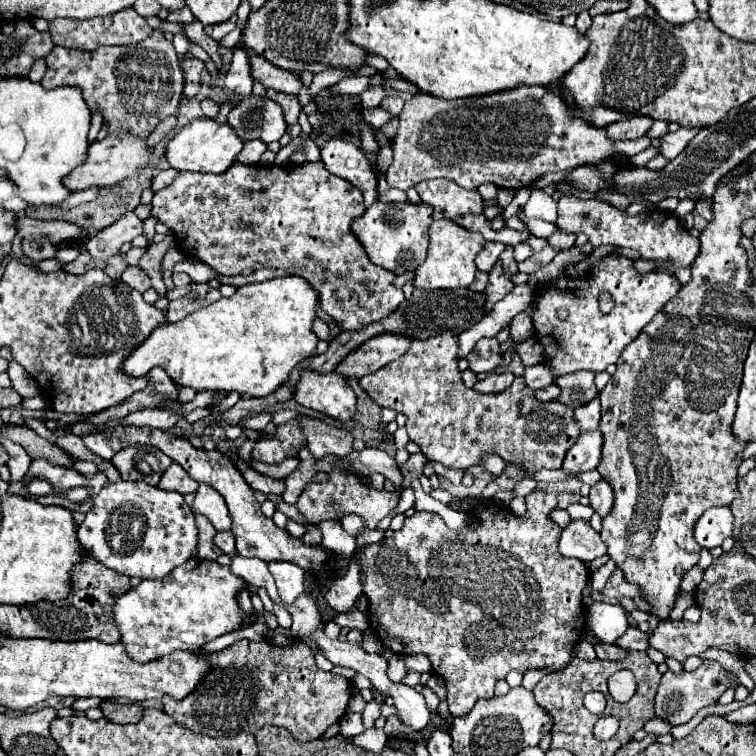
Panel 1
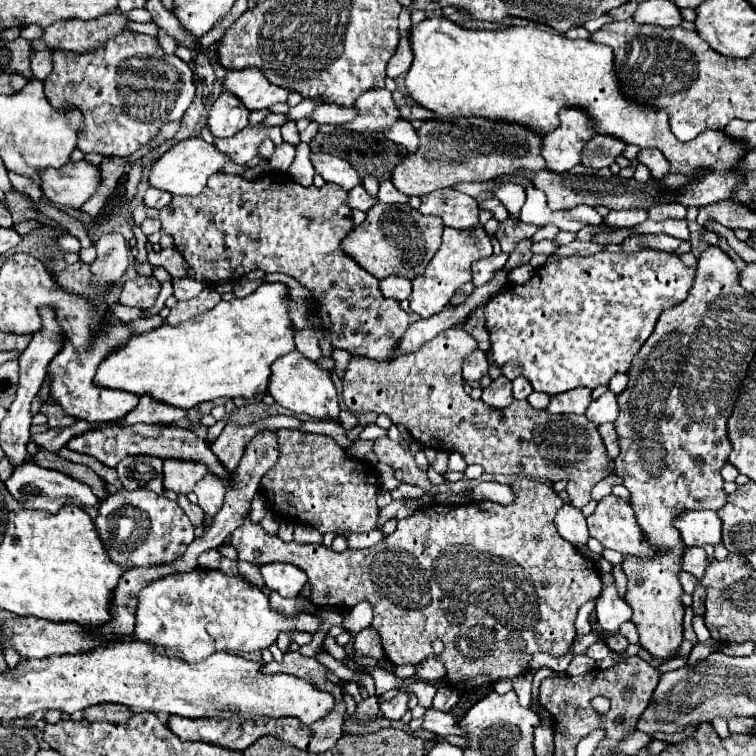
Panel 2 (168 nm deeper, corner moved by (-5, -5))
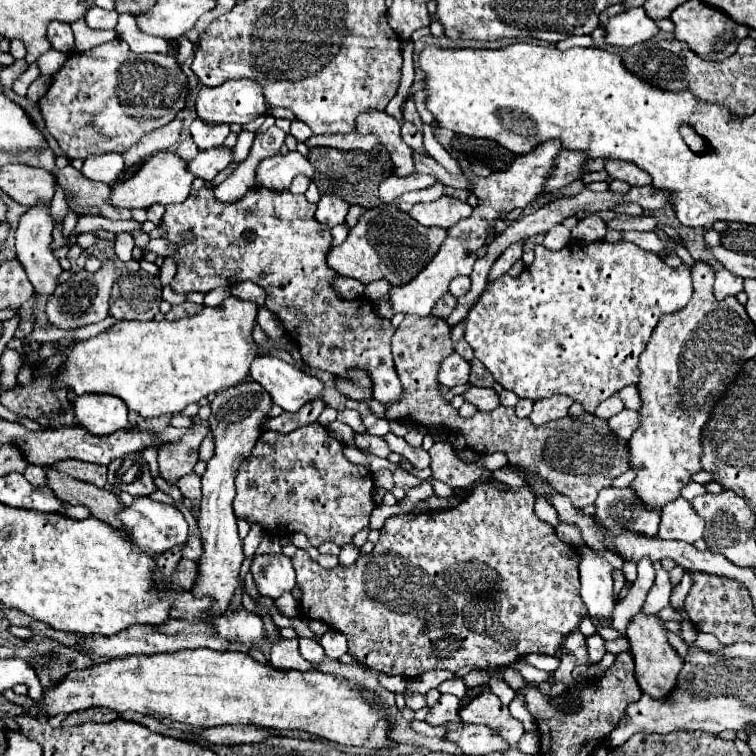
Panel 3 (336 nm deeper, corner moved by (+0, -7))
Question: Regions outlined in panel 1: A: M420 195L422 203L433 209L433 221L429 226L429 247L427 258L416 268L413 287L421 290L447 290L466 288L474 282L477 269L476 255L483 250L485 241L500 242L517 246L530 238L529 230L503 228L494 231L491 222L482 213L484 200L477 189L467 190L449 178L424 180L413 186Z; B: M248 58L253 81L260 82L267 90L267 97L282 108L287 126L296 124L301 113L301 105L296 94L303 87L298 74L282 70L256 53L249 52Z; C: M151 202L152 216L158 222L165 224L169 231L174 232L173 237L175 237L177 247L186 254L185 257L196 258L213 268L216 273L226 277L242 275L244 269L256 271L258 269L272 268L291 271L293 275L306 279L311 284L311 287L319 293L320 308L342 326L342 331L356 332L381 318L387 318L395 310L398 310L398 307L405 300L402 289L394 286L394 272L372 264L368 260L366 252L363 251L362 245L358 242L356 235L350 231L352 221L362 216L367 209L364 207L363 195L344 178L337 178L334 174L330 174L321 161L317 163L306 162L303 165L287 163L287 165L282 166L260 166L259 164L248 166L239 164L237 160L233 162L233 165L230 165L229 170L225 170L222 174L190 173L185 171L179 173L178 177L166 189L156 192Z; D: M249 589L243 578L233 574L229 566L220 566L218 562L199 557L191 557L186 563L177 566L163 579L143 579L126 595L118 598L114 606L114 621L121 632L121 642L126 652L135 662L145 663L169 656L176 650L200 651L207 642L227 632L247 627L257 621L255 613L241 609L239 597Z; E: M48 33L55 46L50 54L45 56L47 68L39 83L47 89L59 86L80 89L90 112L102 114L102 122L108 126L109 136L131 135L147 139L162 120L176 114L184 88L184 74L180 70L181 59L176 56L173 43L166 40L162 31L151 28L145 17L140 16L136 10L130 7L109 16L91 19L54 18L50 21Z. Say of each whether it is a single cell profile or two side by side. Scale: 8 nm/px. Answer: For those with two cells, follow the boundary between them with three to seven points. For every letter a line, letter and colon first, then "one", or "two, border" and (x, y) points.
A: two, border (433, 219), (447, 217), (467, 229), (477, 231), (485, 240)
B: two, border (267, 91), (270, 89), (295, 95)
C: one
D: one
E: two, border (153, 29), (145, 38), (133, 44), (102, 45), (91, 51), (60, 45), (55, 46)

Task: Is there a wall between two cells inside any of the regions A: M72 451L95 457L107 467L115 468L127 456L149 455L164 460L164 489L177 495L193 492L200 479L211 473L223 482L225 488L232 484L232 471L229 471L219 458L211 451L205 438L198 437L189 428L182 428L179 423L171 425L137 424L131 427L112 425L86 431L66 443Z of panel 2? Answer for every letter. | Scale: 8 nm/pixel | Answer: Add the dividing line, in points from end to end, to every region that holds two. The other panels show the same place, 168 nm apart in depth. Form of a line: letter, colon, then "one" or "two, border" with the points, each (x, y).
A: two, border (164, 460), (166, 458), (176, 458), (199, 461), (204, 464), (208, 472)

